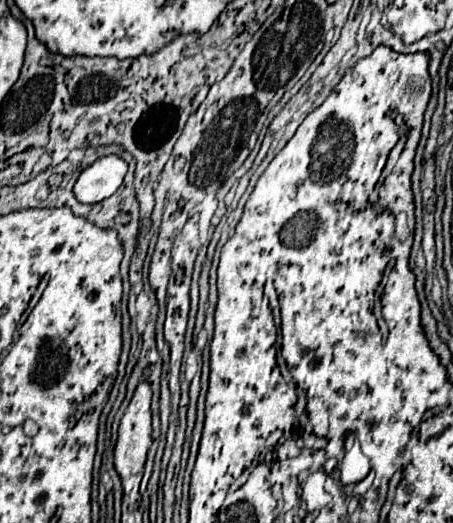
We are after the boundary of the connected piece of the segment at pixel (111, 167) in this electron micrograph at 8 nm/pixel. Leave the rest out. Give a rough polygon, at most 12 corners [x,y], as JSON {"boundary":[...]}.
{"boundary":[[102,156],[80,172],[74,196],[98,204],[122,186],[128,162]]}

